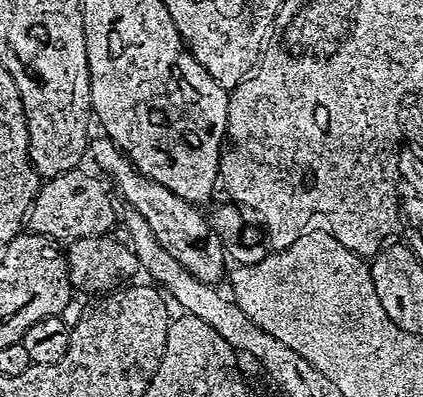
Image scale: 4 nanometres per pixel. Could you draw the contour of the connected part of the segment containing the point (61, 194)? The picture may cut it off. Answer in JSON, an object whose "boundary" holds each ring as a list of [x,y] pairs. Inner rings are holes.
{"boundary":[[[83,169],[65,171],[59,175],[51,175],[39,186],[38,195],[34,199],[28,212],[29,230],[48,235],[59,241],[73,241],[84,236],[105,235],[113,232],[114,227],[114,199],[110,196],[111,188],[97,179],[97,174],[89,175]]]}

